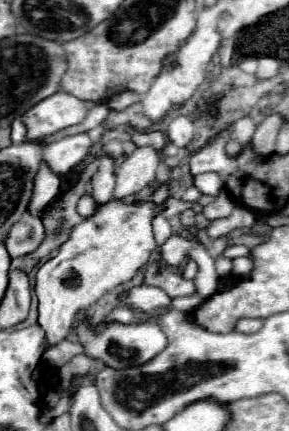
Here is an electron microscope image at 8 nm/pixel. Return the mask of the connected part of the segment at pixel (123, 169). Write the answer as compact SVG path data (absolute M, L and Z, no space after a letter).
M153 146L135 148L131 154L125 156L125 162L119 166L113 196L123 200L137 194L143 186L155 180L155 170L159 162L159 152Z

